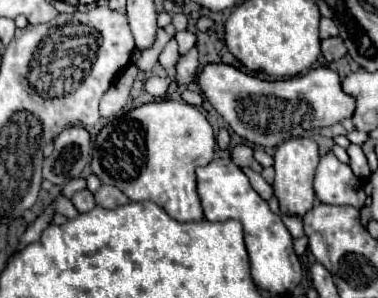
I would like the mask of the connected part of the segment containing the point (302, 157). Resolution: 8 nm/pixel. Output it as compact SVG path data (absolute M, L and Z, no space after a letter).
M291 138L283 142L277 152L275 152L275 196L279 200L279 210L289 216L299 216L303 218L315 202L315 192L313 192L313 176L315 168L319 164L319 150L317 144L311 138Z

